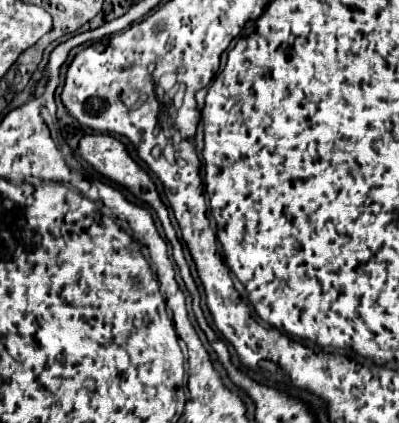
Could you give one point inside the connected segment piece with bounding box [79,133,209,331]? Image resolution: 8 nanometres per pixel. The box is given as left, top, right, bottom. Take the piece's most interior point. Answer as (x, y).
(108, 155)

